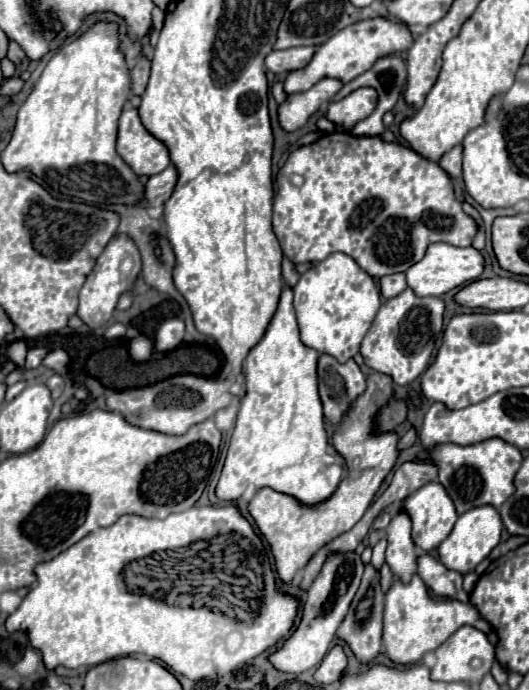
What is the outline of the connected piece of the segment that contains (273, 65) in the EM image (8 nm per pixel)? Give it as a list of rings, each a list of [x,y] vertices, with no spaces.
[[[299,47],[299,49],[283,49],[277,51],[273,49],[267,57],[265,57],[265,67],[273,73],[287,73],[293,69],[301,69],[309,63],[311,55],[313,55],[313,47]]]

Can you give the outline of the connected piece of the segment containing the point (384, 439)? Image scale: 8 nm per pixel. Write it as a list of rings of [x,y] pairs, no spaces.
[[[381,373],[369,375],[365,393],[353,403],[351,411],[343,417],[341,427],[335,431],[333,445],[347,459],[349,471],[347,471],[347,477],[337,487],[337,491],[333,493],[333,497],[329,497],[321,505],[305,507],[297,503],[293,497],[275,493],[273,489],[265,487],[265,489],[259,489],[257,495],[251,499],[247,509],[257,523],[257,529],[261,531],[261,535],[267,539],[271,547],[275,569],[283,583],[291,583],[295,573],[301,571],[323,545],[327,545],[341,533],[349,531],[365,515],[383,479],[395,467],[395,461],[399,455],[397,435],[395,433],[387,433],[387,435],[373,433],[375,413],[381,405],[387,403],[391,393],[393,393],[391,377],[381,375]]]

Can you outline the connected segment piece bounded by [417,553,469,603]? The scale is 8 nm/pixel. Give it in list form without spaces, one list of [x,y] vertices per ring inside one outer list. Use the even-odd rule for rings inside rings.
[[[421,553],[417,559],[417,573],[419,577],[423,577],[425,585],[433,591],[433,595],[437,597],[447,597],[447,599],[457,599],[467,603],[469,595],[463,589],[463,575],[457,571],[447,569],[439,559],[435,559],[433,555]]]

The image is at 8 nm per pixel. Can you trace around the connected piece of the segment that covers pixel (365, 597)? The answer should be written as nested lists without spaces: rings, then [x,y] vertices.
[[[371,565],[365,567],[365,575],[361,581],[361,587],[349,607],[349,613],[343,621],[343,625],[337,631],[337,637],[349,645],[349,649],[355,653],[359,663],[371,663],[381,653],[381,633],[383,633],[383,593],[379,585],[379,571],[375,571]]]

